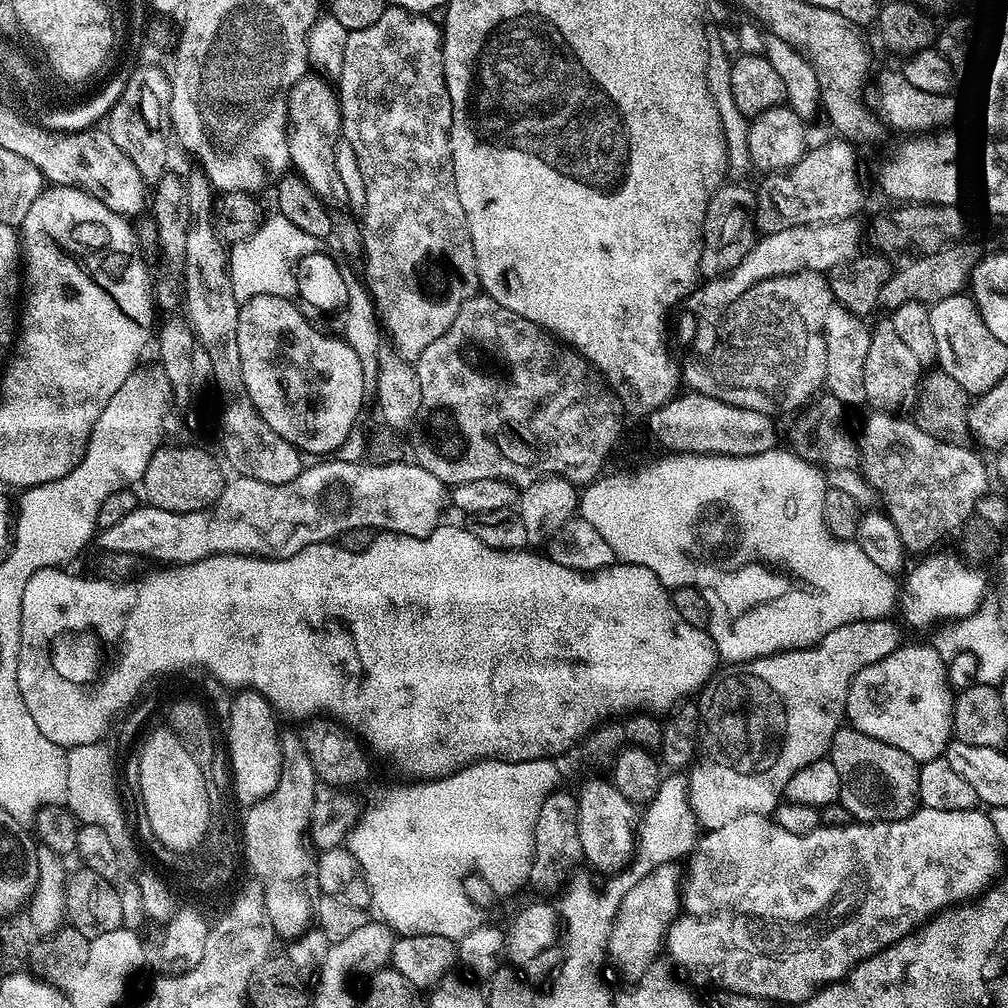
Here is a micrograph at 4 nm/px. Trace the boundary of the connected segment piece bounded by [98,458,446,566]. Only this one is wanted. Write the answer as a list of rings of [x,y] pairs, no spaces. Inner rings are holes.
[[[324,458],[312,462],[312,465],[309,463],[293,481],[285,485],[268,485],[239,475],[232,479],[225,483],[222,494],[210,511],[171,512],[151,506],[137,506],[130,514],[126,514],[126,518],[122,518],[122,522],[118,522],[118,526],[110,526],[99,533],[99,547],[106,551],[126,551],[137,558],[149,556],[152,560],[160,560],[156,562],[164,566],[193,564],[221,552],[255,554],[281,560],[298,554],[298,550],[311,544],[335,541],[355,528],[399,532],[402,536],[429,536],[440,527],[444,504],[446,508],[446,486],[434,478],[430,470],[415,462],[355,464],[339,458]]]

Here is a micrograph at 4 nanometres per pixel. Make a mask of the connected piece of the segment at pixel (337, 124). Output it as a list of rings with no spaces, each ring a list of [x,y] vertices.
[[[309,74],[288,91],[288,145],[290,146],[291,167],[303,177],[310,190],[324,202],[333,200],[340,206],[347,205],[346,188],[342,186],[342,179],[335,170],[336,147],[342,140],[342,121],[340,119],[340,101],[335,87],[328,84],[323,75]]]

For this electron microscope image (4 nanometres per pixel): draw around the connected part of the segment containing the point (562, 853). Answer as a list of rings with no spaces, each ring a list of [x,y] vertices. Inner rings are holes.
[[[557,790],[546,798],[546,802],[542,802],[542,810],[538,810],[538,818],[532,827],[532,865],[528,871],[527,883],[533,884],[540,892],[556,892],[569,883],[572,871],[576,868],[576,863],[582,860],[582,842],[578,838],[578,810],[576,809],[577,797],[572,796],[563,790]]]

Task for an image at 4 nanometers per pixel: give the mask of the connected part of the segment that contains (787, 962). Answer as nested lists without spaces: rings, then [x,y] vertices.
[[[920,806],[912,815],[901,820],[873,824],[853,822],[833,828],[821,826],[810,834],[790,834],[776,824],[774,819],[758,814],[746,814],[734,821],[716,824],[713,832],[708,832],[705,836],[703,833],[697,839],[696,849],[690,854],[692,865],[686,868],[686,879],[682,884],[682,911],[668,928],[666,952],[669,953],[667,955],[680,968],[682,966],[688,971],[689,981],[697,980],[700,984],[713,984],[713,989],[716,990],[734,994],[754,994],[754,998],[766,998],[769,1002],[776,1003],[777,1000],[780,1004],[798,1006],[826,985],[843,981],[848,973],[858,967],[863,960],[878,954],[884,948],[889,948],[894,942],[906,938],[920,925],[928,923],[933,916],[953,906],[977,899],[997,883],[1001,875],[1000,867],[1003,866],[1006,856],[1001,849],[998,834],[995,833],[988,812],[980,811],[930,810]]]

